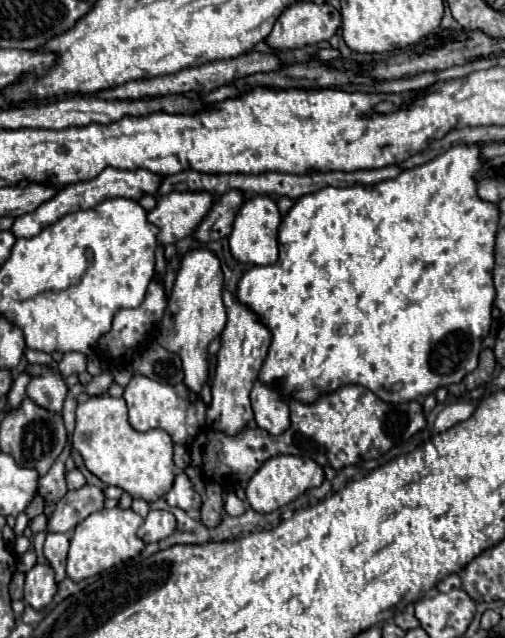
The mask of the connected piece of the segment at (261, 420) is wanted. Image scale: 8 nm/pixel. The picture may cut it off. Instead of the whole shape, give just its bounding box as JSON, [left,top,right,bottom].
[250,382,290,436]

